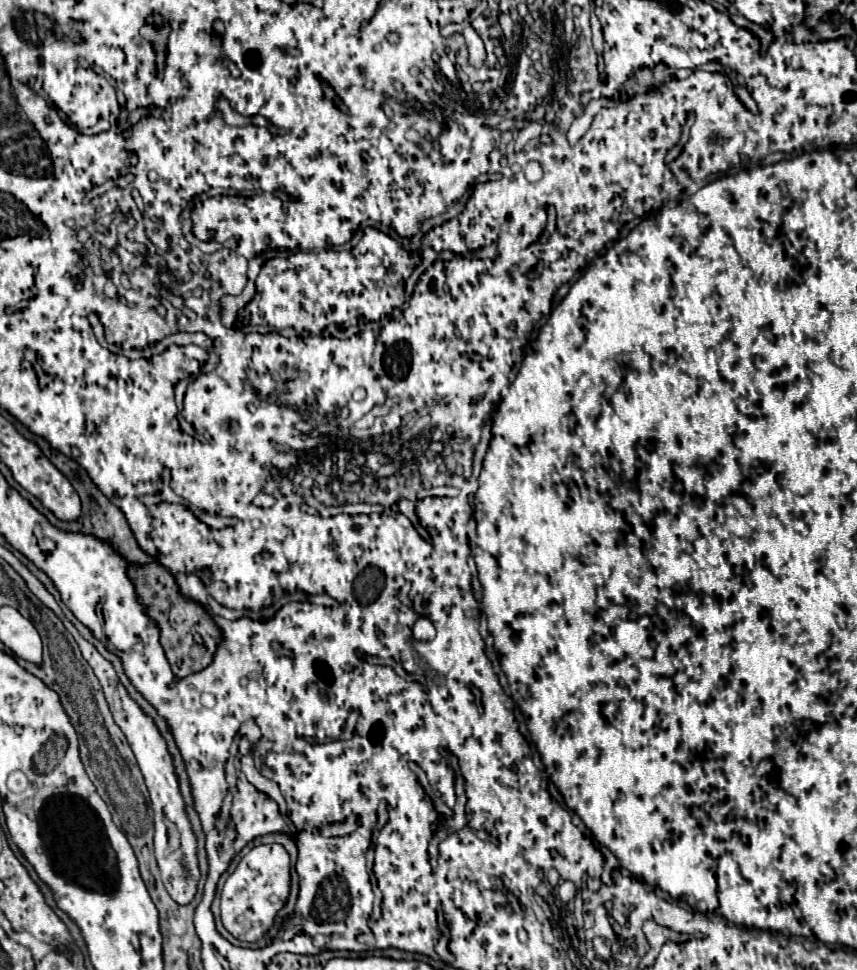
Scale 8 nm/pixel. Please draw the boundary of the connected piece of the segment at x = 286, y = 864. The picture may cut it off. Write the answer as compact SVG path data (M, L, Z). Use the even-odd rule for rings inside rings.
M282 844L252 848L230 874L221 891L220 913L224 928L238 940L256 942L272 926L276 912L284 906L290 890L290 856Z

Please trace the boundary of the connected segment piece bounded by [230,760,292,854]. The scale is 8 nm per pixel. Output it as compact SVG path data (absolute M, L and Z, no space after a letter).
M240 760L235 764L237 772L237 790L230 808L230 820L236 831L233 847L239 853L252 838L264 836L270 832L290 832L290 824L282 818L278 804L264 792L248 786L248 780L241 770Z

